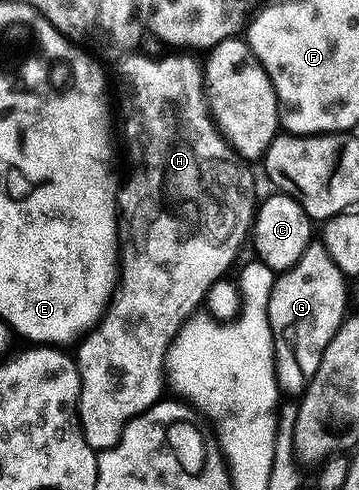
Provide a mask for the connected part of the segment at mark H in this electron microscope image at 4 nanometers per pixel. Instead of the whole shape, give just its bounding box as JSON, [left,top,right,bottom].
[74,51,258,451]

